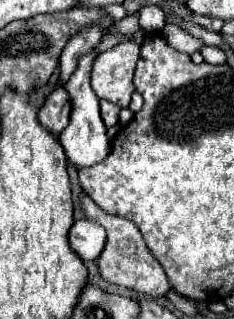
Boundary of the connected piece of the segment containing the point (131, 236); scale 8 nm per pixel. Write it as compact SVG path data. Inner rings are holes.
M85 192L81 194L81 210L85 214L87 220L91 222L97 222L99 226L103 226L107 230L107 242L105 242L105 248L103 252L99 254L97 258L97 268L99 268L99 276L103 280L107 280L109 284L115 284L115 286L125 286L125 288L131 288L139 294L145 294L145 296L165 296L169 290L171 290L171 284L161 268L161 264L155 260L155 256L151 254L151 250L147 248L145 240L143 240L143 234L139 232L139 228L129 222L127 218L121 218L121 216L111 216L111 214L105 214Z

